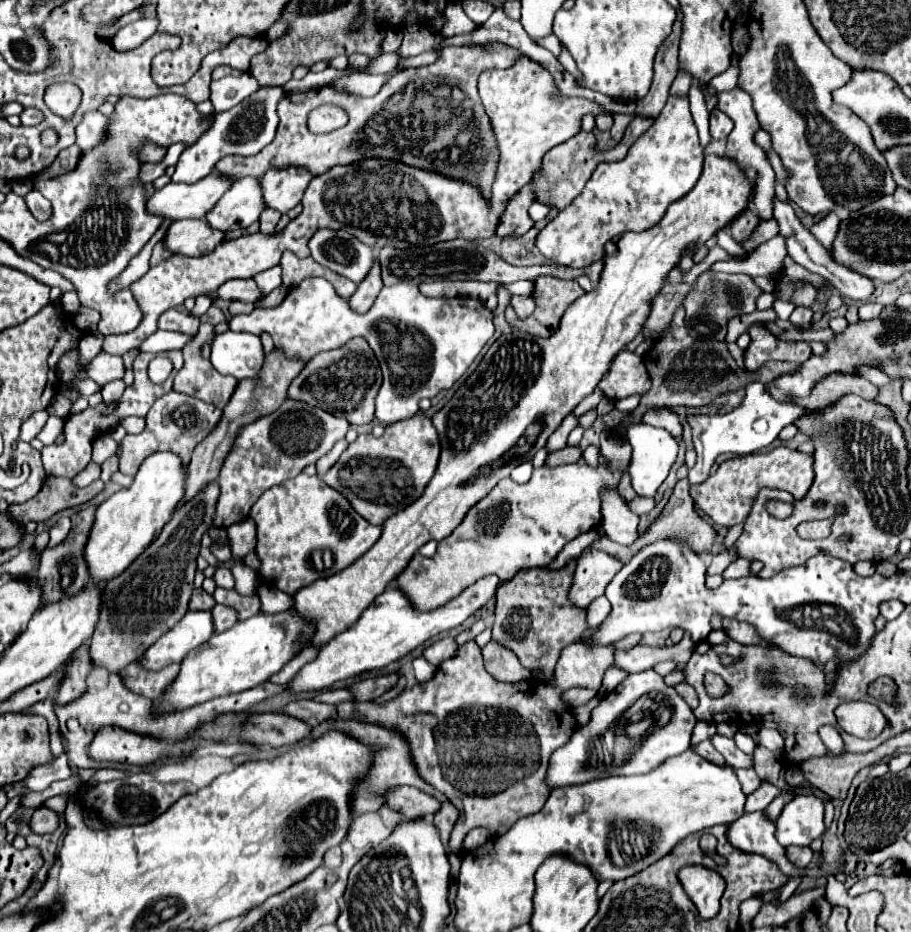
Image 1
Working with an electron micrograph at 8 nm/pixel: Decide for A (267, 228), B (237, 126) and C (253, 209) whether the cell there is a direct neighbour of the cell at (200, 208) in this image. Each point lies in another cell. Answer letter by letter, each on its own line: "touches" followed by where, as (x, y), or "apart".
A: apart
B: touches (193, 182)
C: touches (220, 198)

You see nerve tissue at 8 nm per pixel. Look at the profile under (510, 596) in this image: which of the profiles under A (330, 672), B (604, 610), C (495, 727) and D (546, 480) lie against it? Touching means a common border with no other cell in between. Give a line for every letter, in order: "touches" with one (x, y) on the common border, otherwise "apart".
A: touches (495, 591)
B: touches (586, 618)
C: touches (555, 664)
D: touches (523, 569)

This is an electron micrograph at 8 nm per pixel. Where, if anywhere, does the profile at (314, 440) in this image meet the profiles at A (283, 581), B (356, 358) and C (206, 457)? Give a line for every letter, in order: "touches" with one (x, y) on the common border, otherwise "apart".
A: touches (270, 488)
B: touches (321, 408)
C: touches (239, 433)

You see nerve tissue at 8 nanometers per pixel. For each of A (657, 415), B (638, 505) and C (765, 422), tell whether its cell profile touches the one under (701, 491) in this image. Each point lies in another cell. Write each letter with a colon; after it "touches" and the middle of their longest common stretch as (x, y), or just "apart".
A: apart
B: apart
C: touches (754, 452)

